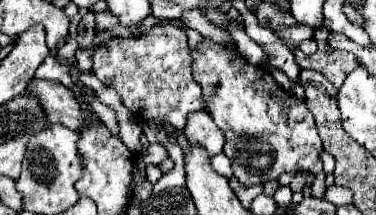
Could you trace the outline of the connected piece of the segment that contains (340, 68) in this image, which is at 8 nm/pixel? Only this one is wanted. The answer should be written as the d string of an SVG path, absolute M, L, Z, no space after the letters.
M319 46L319 50L311 56L305 56L299 48L293 54L295 54L295 62L299 64L299 68L309 68L309 70L321 72L337 88L341 88L347 74L359 66L357 58L351 52L331 50L331 54L327 54L325 46Z

